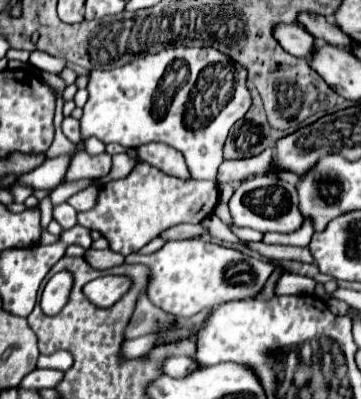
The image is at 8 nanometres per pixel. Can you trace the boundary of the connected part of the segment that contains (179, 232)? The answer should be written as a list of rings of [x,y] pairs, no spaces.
[[[179,224],[179,226],[173,226],[173,228],[167,228],[163,230],[161,238],[163,240],[183,240],[183,238],[195,238],[195,236],[203,236],[205,230],[199,226],[199,224]]]

